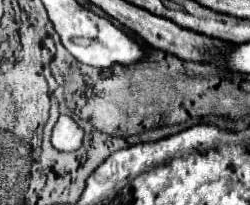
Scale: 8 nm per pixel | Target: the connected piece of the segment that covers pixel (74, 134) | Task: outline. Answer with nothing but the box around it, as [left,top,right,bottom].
[52,114,82,152]

